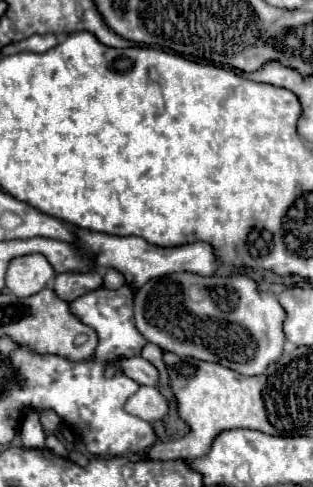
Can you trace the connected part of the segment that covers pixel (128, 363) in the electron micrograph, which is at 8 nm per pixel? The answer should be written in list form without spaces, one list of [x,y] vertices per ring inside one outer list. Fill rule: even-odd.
[[[123,357],[119,361],[111,361],[111,365],[119,367],[127,377],[141,385],[157,385],[157,371],[143,357]]]

